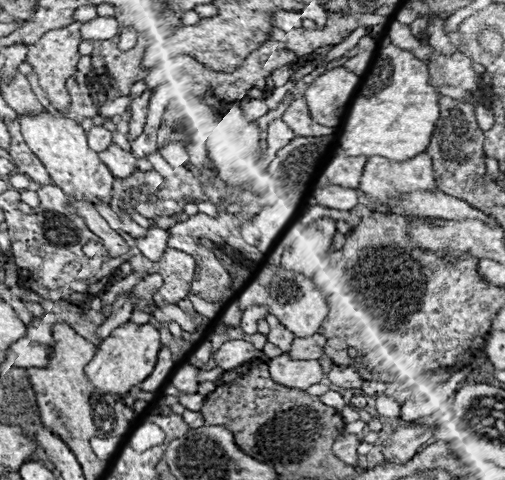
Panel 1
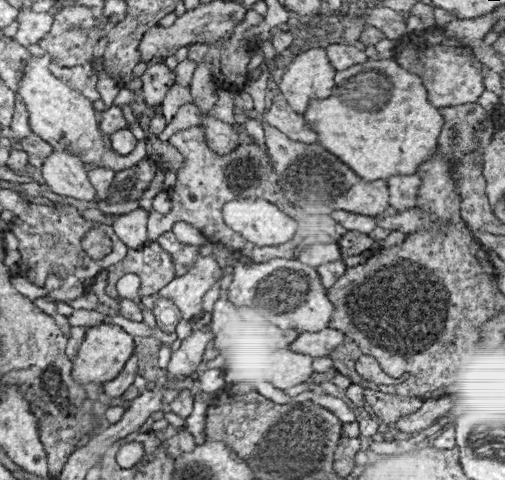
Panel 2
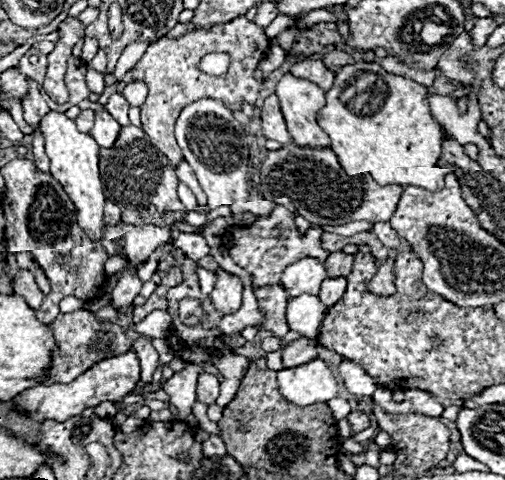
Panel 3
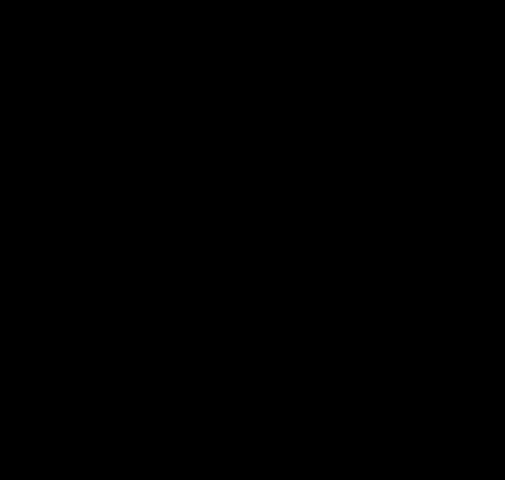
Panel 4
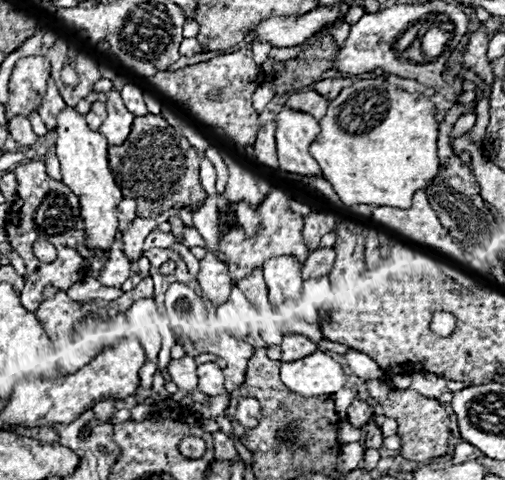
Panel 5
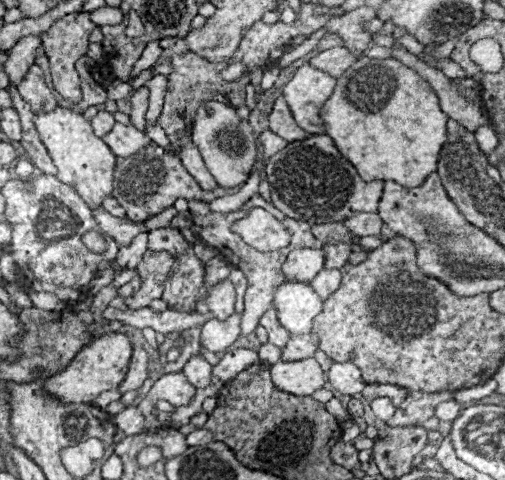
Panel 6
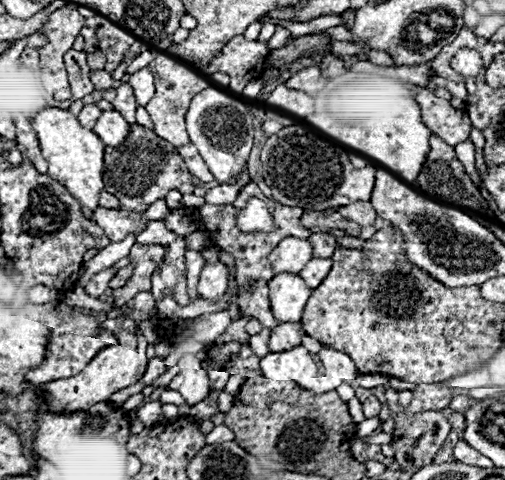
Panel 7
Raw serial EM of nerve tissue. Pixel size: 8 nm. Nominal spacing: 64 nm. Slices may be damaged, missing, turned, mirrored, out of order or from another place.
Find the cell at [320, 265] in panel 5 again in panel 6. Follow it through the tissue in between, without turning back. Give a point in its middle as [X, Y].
[336, 256]

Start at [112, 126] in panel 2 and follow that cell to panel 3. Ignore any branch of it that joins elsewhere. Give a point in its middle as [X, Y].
[85, 123]

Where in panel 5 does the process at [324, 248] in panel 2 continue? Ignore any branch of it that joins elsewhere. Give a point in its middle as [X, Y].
[282, 277]

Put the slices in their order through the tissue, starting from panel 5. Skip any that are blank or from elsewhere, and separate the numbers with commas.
5, 3, 7, 6, 1, 2

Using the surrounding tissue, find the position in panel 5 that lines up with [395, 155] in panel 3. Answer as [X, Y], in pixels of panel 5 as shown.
[384, 171]

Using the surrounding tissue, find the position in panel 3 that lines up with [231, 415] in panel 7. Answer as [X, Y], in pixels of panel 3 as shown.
[220, 422]

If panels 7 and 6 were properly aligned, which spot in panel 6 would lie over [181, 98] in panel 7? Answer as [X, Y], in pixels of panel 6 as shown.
[189, 111]

